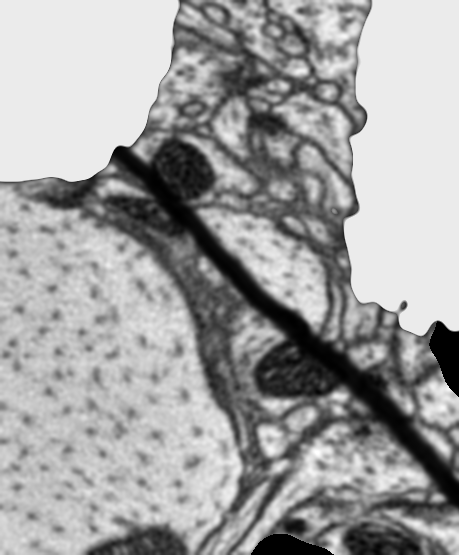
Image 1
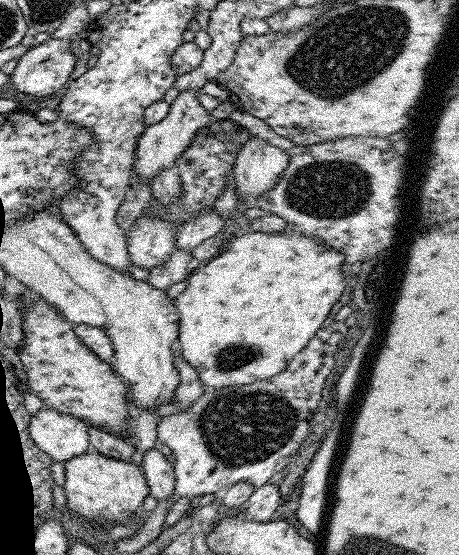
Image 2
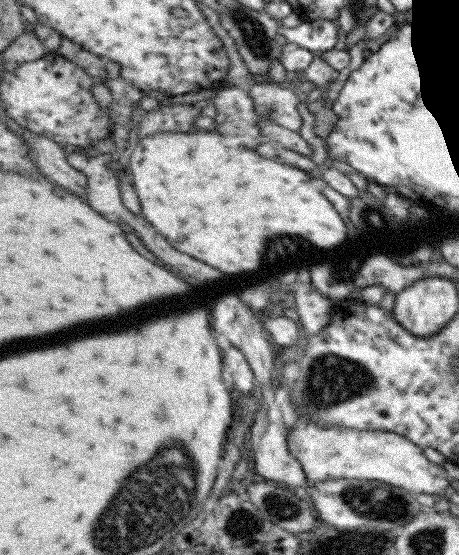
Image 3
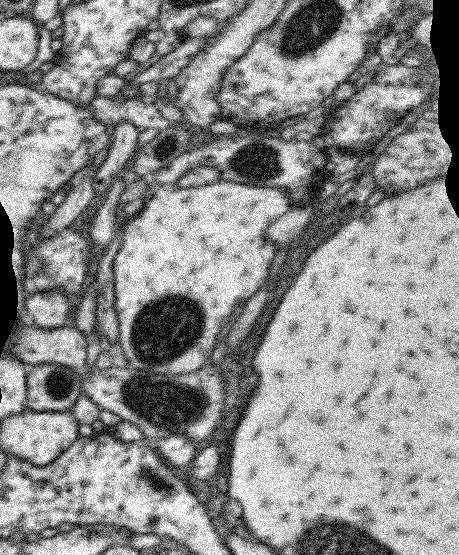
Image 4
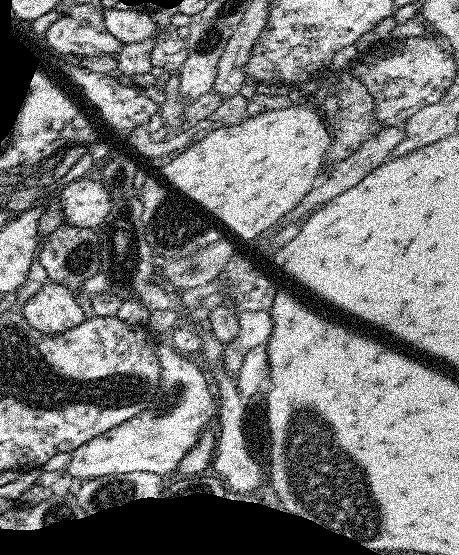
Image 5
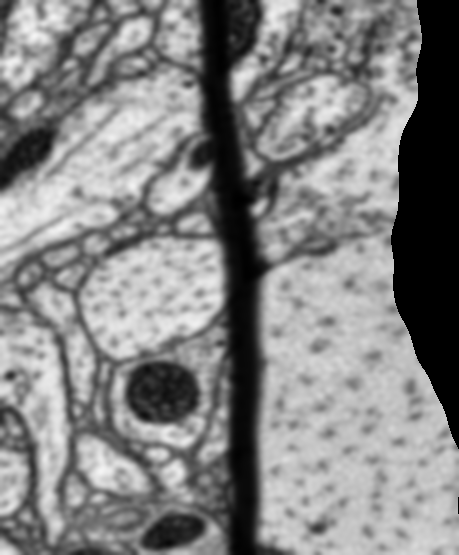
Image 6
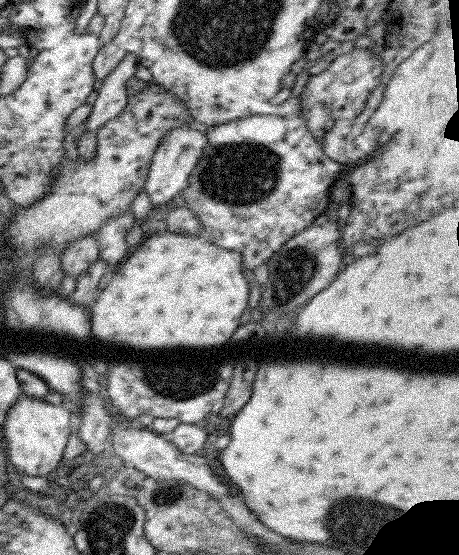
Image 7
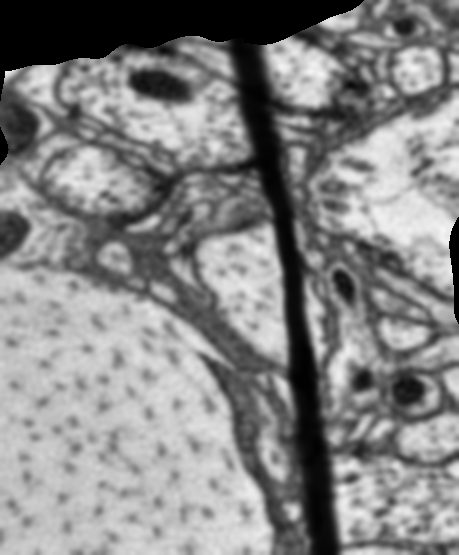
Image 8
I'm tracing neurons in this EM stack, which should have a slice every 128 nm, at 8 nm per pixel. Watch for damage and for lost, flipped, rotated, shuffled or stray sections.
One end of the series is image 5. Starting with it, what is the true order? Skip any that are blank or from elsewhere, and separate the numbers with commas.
5, 3, 8, 4, 1, 2, 7, 6

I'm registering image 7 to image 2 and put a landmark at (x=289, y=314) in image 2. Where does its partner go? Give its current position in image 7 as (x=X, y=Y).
(x=203, y=319)

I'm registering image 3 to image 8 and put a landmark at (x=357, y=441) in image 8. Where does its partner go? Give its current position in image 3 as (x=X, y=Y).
(x=355, y=301)

